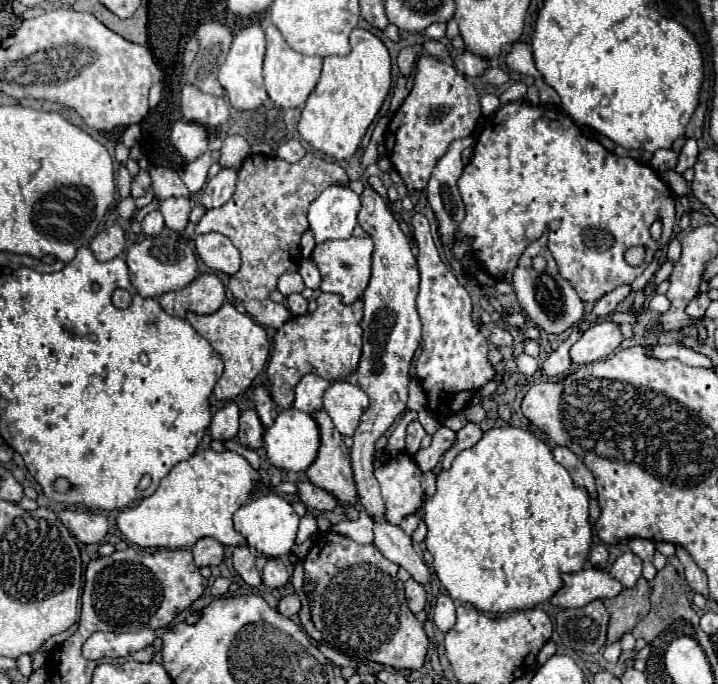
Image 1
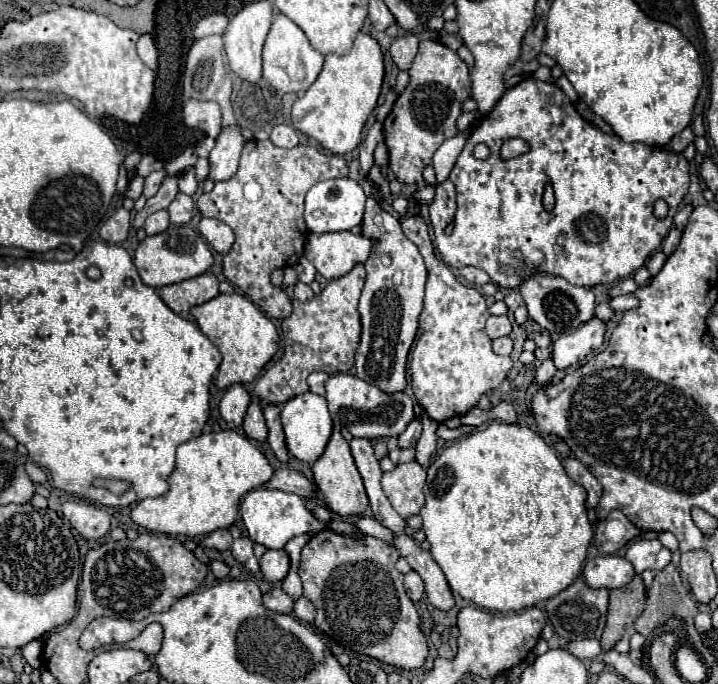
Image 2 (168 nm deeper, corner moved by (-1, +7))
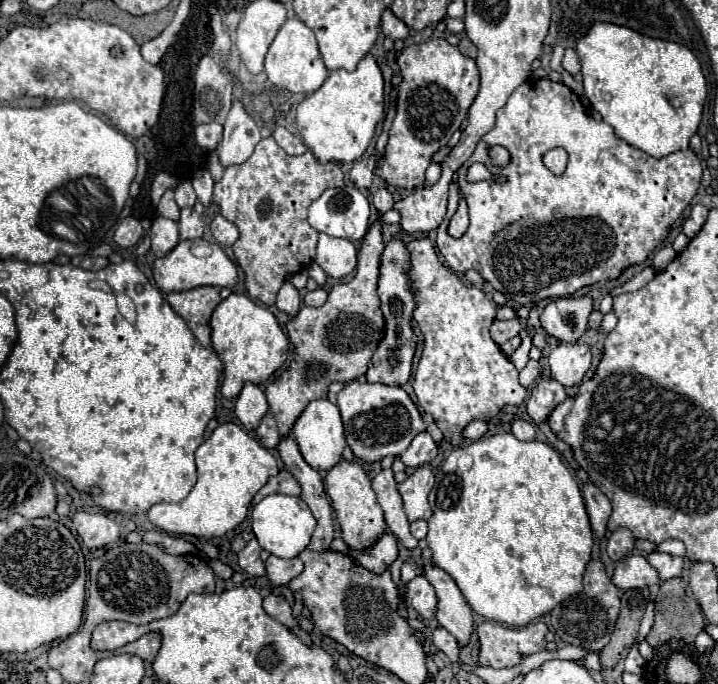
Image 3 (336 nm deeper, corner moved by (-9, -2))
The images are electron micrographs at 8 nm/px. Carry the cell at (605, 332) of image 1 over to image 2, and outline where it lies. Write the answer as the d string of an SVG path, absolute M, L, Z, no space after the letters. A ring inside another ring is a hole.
M593 318L579 326L575 332L559 336L559 340L553 342L551 358L559 370L565 370L573 364L579 364L587 354L597 350L603 344L605 336L605 322L599 318Z

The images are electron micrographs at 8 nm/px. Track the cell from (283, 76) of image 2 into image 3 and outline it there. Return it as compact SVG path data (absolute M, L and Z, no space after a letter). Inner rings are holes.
M297 17L287 19L283 23L283 27L281 25L281 29L265 57L265 73L267 73L267 79L273 85L277 85L279 89L287 89L291 93L305 93L305 95L315 93L323 85L325 77L329 75L325 63L319 55L313 31Z

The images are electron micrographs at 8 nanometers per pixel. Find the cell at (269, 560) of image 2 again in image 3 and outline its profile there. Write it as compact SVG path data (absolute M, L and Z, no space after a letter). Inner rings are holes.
M271 555L265 561L265 567L267 567L267 579L273 585L287 585L293 577L297 577L303 571L303 561L299 557L281 559L281 557Z

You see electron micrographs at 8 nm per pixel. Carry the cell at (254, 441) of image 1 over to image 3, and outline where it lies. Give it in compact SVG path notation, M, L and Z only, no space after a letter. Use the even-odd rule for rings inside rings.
M267 413L267 415L261 419L261 423L259 423L259 427L255 429L255 433L257 433L261 445L267 447L267 449L275 449L277 443L279 443L279 439L281 439L279 429L277 429L277 423L275 423L275 419L273 419L271 413Z

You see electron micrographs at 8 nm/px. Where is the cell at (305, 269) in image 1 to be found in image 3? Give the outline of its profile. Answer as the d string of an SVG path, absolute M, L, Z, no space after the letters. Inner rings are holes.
M355 187L327 189L309 207L309 223L319 233L351 241L363 239L369 221L369 201Z

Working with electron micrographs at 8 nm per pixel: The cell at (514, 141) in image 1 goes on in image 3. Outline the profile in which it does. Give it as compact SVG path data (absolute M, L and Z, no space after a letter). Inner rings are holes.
M529 79L519 85L507 105L497 111L495 127L479 141L475 153L461 171L457 171L457 187L469 205L471 223L467 233L461 239L453 239L447 229L439 229L437 247L455 273L463 275L469 269L477 269L485 281L519 305L531 305L551 297L567 297L599 281L619 279L625 269L641 265L649 253L665 241L671 225L695 197L699 183L701 161L693 149L655 159L619 139L607 123L591 119L579 97L563 83ZM491 145L503 145L509 151L509 165L499 167L491 163ZM555 147L563 147L569 153L567 169L559 177L555 177L541 161L543 153ZM475 161L483 163L491 173L507 175L507 183L469 183L465 179L467 169Z

